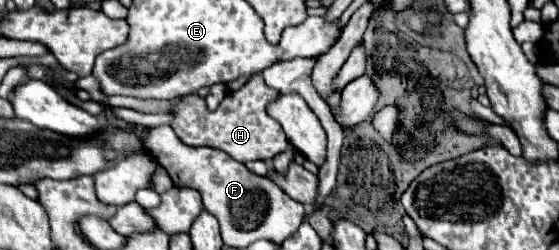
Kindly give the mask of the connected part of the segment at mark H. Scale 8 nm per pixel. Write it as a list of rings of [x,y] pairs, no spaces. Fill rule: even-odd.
[[[252,75],[252,79],[242,89],[228,93],[216,111],[208,111],[206,101],[198,95],[180,97],[178,105],[172,109],[174,119],[170,127],[186,145],[214,147],[240,163],[256,159],[272,161],[276,155],[288,149],[288,139],[282,135],[282,127],[278,127],[278,121],[266,115],[266,103],[276,97],[278,91],[266,87],[266,83],[262,83],[262,75]]]

